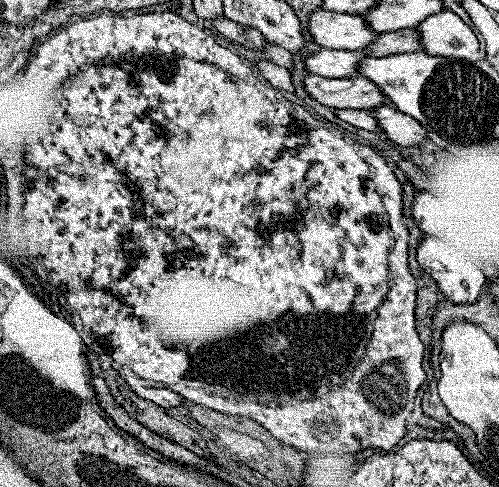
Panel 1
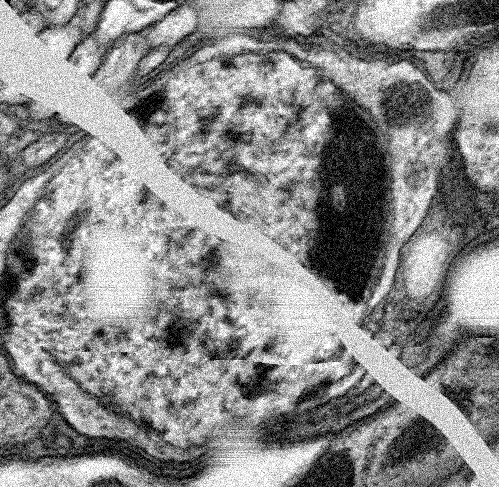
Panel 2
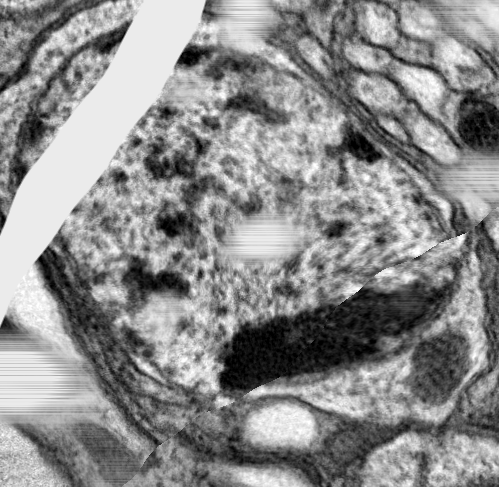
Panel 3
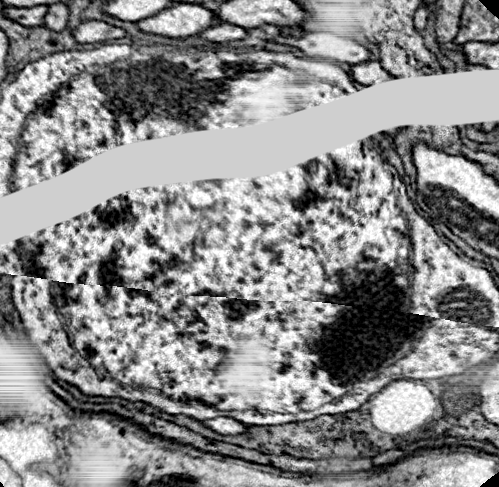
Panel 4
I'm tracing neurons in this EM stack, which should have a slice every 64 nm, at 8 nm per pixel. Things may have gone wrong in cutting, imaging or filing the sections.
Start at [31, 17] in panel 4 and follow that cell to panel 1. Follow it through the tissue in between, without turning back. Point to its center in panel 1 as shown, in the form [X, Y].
[207, 2]

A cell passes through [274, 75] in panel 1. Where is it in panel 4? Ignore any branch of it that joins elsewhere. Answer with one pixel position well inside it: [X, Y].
[88, 31]

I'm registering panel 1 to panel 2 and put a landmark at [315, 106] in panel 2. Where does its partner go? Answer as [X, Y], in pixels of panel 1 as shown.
[350, 291]

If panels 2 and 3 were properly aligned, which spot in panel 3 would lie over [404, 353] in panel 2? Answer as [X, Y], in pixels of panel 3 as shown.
[167, 407]

